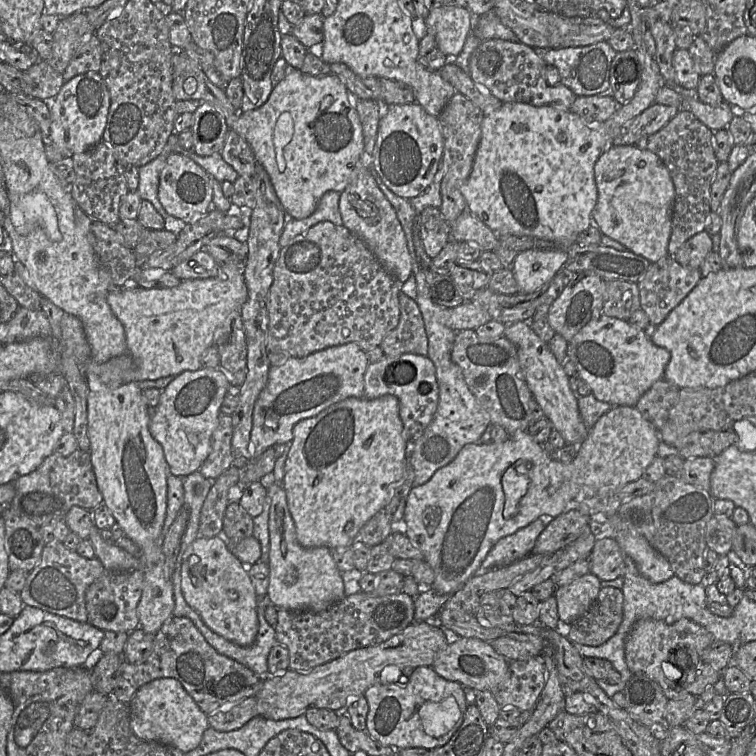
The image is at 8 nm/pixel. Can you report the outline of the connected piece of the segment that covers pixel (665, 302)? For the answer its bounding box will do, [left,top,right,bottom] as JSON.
[637,256,702,325]

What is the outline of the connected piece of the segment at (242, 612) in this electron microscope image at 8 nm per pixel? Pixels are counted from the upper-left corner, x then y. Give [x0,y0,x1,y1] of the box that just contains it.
[181,535,259,645]

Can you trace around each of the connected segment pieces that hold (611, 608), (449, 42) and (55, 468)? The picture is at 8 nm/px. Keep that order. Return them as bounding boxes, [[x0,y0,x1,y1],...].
[[568,587,624,646],[425,4,471,56],[9,449,103,527]]

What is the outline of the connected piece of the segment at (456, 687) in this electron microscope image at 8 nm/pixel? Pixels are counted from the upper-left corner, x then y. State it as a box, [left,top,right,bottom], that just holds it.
[364,666,468,750]

